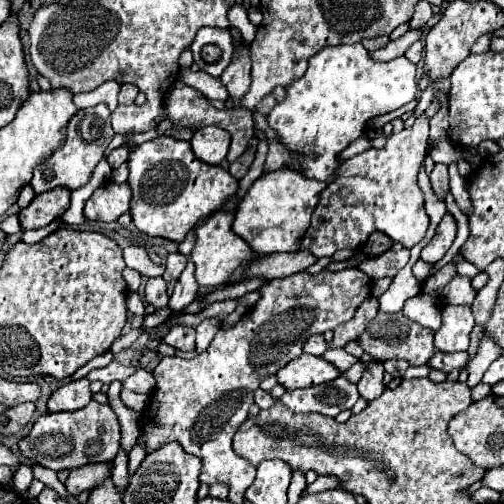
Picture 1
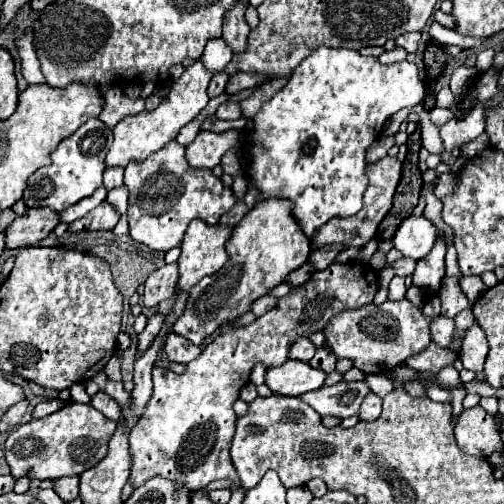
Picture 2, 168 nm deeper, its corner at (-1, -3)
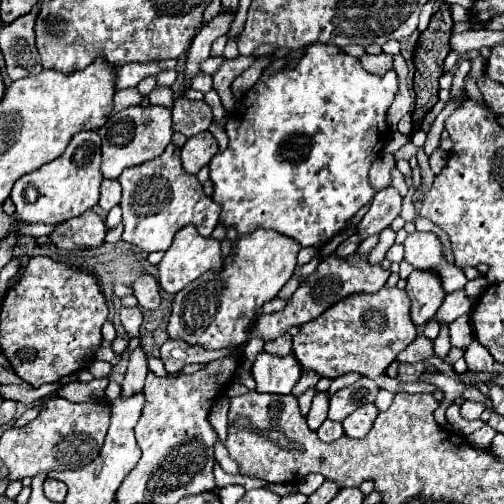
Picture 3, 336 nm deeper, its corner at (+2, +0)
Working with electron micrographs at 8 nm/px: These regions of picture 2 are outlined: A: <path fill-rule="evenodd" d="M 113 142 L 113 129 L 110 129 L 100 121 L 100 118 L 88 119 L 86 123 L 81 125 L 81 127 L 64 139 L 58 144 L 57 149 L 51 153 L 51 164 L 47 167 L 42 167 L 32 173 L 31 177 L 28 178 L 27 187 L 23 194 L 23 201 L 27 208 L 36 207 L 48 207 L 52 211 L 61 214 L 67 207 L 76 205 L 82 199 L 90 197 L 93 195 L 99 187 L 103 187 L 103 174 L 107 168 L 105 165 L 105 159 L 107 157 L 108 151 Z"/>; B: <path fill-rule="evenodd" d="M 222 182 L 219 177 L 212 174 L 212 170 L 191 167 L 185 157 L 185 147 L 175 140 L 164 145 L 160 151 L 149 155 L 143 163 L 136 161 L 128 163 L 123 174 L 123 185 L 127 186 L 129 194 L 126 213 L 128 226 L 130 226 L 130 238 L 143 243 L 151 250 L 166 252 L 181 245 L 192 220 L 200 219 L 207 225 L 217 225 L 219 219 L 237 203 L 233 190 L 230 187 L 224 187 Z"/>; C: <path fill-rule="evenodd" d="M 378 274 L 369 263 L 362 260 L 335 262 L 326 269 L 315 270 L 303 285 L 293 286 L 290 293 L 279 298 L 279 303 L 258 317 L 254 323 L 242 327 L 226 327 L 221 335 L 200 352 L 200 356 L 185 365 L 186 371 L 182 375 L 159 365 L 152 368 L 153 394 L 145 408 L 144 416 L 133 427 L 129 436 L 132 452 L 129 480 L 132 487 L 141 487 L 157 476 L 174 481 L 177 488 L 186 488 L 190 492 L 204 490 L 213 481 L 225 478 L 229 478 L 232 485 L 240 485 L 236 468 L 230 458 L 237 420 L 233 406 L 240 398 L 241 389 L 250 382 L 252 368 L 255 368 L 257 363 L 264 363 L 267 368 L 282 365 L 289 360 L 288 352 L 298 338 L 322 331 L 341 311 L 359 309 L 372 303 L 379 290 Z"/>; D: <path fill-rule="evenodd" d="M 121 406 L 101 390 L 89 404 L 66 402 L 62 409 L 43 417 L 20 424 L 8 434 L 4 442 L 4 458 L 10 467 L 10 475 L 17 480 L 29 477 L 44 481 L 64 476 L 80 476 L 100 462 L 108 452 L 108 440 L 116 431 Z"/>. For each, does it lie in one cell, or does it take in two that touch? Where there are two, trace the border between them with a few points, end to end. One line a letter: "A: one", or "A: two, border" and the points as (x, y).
A: one
B: one
C: one
D: two, border (89, 404), (109, 418), (117, 421)

